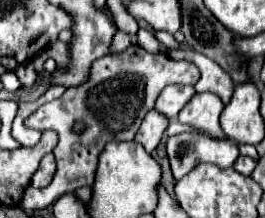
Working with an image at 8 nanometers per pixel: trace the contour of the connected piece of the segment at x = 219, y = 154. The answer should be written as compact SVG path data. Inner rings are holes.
M183 132L167 140L167 156L175 180L179 180L201 162L229 168L237 160L239 150L231 140L211 140L195 132Z

